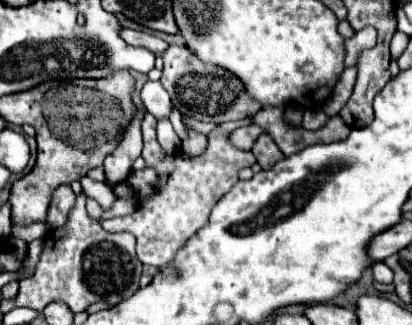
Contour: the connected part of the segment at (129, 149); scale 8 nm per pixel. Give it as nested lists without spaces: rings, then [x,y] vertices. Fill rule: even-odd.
[[[138,112],[138,116],[126,130],[126,134],[120,140],[120,144],[116,146],[116,150],[106,156],[106,160],[104,160],[106,184],[120,184],[120,182],[126,182],[126,178],[130,176],[132,164],[142,152],[140,122],[142,122],[142,112]]]

